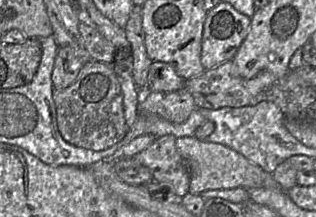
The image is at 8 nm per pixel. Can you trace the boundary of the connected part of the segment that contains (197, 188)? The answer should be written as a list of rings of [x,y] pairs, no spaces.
[[[194,136],[178,138],[176,147],[187,163],[190,173],[190,194],[202,194],[209,190],[222,189],[281,189],[273,176],[241,154],[221,144],[198,140]]]

